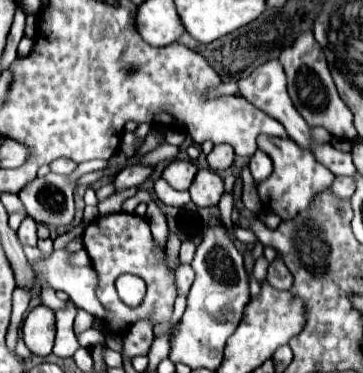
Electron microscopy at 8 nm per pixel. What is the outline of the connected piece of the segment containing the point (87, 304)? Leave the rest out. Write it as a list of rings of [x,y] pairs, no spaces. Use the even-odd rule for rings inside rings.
[[[78,238],[72,240],[62,250],[56,250],[50,260],[36,262],[32,266],[36,286],[42,288],[44,282],[48,282],[54,290],[64,290],[70,300],[80,306],[82,310],[90,312],[96,318],[106,318],[106,310],[102,304],[98,304],[98,298],[94,294],[98,278],[94,276],[94,270],[90,266],[78,268],[70,264],[70,254],[82,250],[82,244],[78,244]]]

